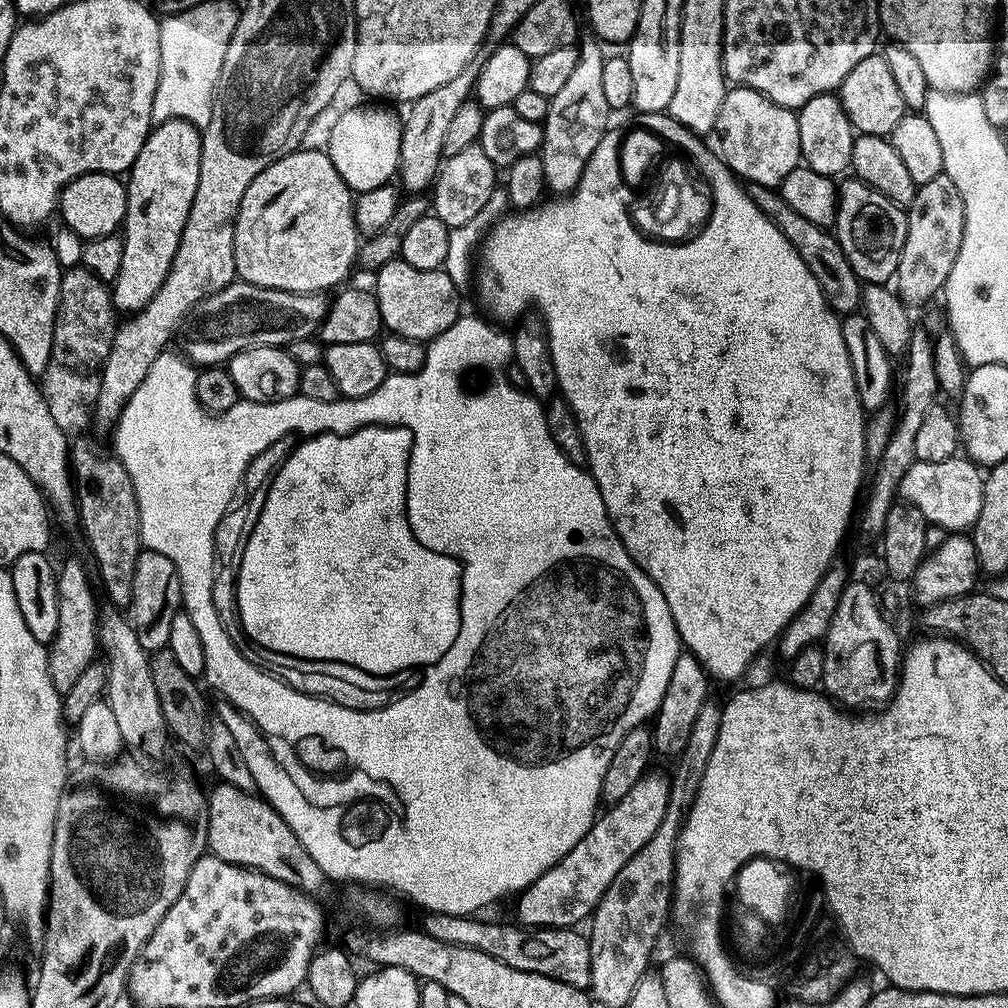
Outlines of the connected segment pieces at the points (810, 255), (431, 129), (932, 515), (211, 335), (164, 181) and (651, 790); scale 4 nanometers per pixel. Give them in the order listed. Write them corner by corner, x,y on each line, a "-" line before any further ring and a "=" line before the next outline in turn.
748,184
747,190
748,197
756,203
758,210
762,210
762,214
766,214
766,218
770,218
770,222
774,222
774,226
778,226
782,234
786,234
790,246
798,250
802,262
806,262
810,274
814,274
818,286
828,297
828,305
832,307
832,311
837,314
855,313
862,304
862,281
850,266
835,235
829,229
814,226
814,222
802,218
798,210
790,210
790,206
781,198
777,189
767,188
761,184
=
469,66
458,74
458,78
450,78
446,86
438,86
438,90
430,90
422,98
411,101
408,117
403,117
401,130
400,165
398,169
399,187
405,188
408,194
424,194
431,189
436,174
440,170
444,151
442,142
446,138
446,129
458,111
458,106
466,102
472,95
476,86
478,75
475,67
=
960,454
946,458
946,462
916,460
903,475
898,496
911,507
922,510
929,524
938,524
949,533
960,534
971,529
978,518
984,479
981,469
=
233,282
192,309
186,320
188,341
183,351
193,365
224,366
234,354
247,348
293,346
299,340
319,333
329,303
329,297
319,292
287,292
=
167,120
149,131
138,158
126,173
128,205
122,225
122,270
111,289
113,305
124,314
139,312
162,286
182,230
188,221
194,194
198,194
198,174
202,162
201,129
185,120
=
655,770
645,772
644,777
634,782
634,787
625,797
604,810
608,812
601,811
597,815
592,829
582,838
582,842
578,842
578,846
574,846
574,850
567,852
554,867
546,870
546,874
539,876
534,883
519,893
520,901
516,904
515,919
525,928
570,928
579,925
579,920
587,921
596,911
598,902
602,894
606,894
610,882
614,882
618,870
622,870
622,866
626,866
626,862
630,862
630,858
634,858
634,854
638,854
638,850
642,850
642,846
646,846
646,842
654,838
658,826
662,826
669,798
669,777

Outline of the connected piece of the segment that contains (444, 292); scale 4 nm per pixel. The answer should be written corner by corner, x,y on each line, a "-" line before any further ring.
393,258
375,273
374,295
378,302
381,325
391,335
410,338
421,342
431,342
461,315
458,286
448,277
448,273
434,270
414,270
405,260

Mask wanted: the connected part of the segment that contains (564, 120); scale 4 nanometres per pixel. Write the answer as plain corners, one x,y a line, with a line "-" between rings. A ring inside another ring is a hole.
595,39
592,40
579,45
578,66
574,66
562,90
550,97
548,113
542,125
544,140
540,143
538,155
544,164
544,183
551,191
553,188
556,194
568,194
575,189
590,154
594,154
598,142
610,128
610,109
606,93
602,91
602,66
606,52

